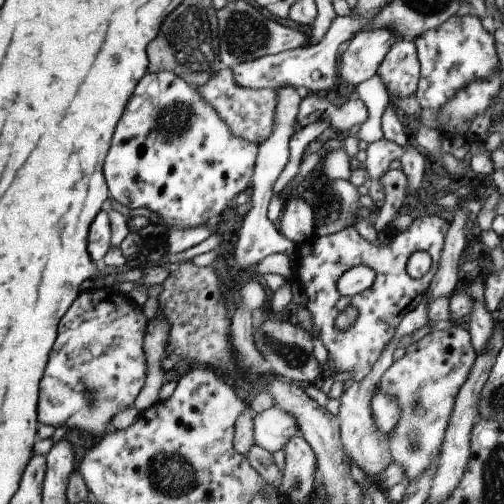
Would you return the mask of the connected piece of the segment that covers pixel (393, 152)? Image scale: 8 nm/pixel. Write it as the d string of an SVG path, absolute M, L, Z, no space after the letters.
M384 138L368 145L365 166L369 178L366 185L374 203L385 200L385 191L380 185L380 178L389 170L390 163L395 159L400 159L403 152L404 148Z

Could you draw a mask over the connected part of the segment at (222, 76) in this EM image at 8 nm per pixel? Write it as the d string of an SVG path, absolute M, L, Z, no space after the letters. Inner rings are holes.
M220 67L218 72L210 76L205 86L197 91L206 100L206 104L218 112L235 136L262 145L272 135L278 104L278 92L275 90L242 87L236 84L232 69Z

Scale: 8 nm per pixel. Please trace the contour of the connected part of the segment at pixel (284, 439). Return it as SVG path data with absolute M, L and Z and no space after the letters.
M275 405L253 418L254 443L267 452L281 450L295 435L298 430L294 418Z

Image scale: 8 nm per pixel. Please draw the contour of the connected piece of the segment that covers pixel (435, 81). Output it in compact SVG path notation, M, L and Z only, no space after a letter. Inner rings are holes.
M472 12L464 16L454 15L444 24L426 30L412 41L420 65L420 78L414 95L422 110L421 121L425 126L440 132L441 125L437 124L437 118L442 106L474 80L486 80L492 72L500 71L494 34L487 31Z

